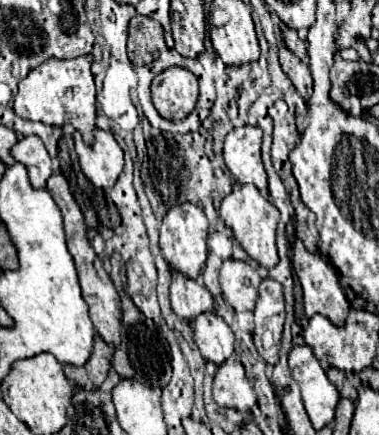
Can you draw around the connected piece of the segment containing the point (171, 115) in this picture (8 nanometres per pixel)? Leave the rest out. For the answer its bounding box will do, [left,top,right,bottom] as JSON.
[151,67,198,121]

